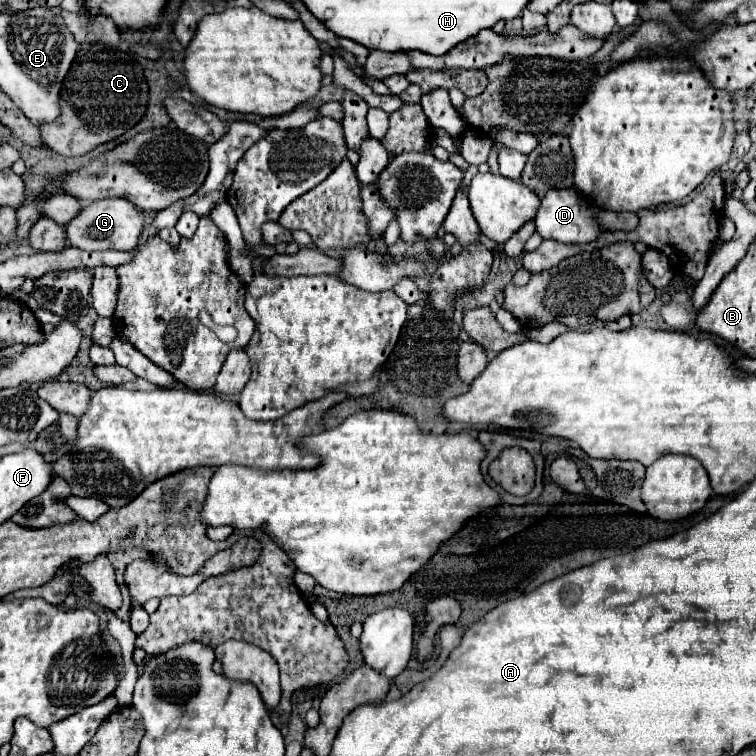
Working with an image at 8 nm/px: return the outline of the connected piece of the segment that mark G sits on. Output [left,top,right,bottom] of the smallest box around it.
[66,198,144,250]

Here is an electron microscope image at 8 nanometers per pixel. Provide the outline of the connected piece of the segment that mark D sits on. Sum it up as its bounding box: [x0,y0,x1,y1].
[534,188,600,244]

